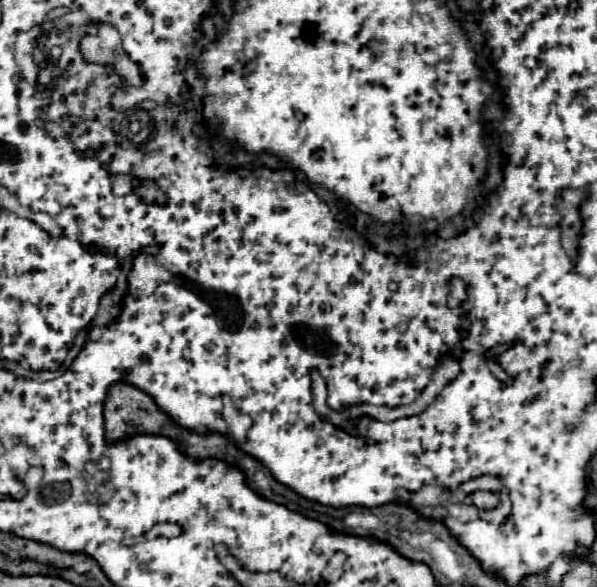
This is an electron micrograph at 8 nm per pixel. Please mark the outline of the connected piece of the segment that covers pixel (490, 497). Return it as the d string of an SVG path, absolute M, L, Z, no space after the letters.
M476 491L466 497L468 504L475 505L480 511L494 509L500 504L500 495L492 491Z

